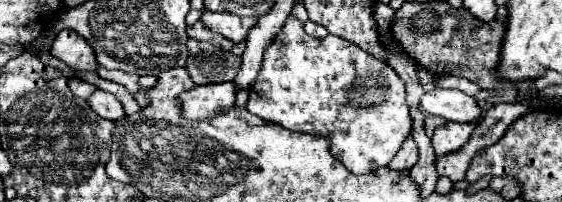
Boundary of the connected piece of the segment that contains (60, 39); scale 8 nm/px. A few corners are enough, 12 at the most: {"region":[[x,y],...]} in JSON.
{"region":[[62,29],[52,55],[76,71],[96,71],[92,47],[72,29]]}

